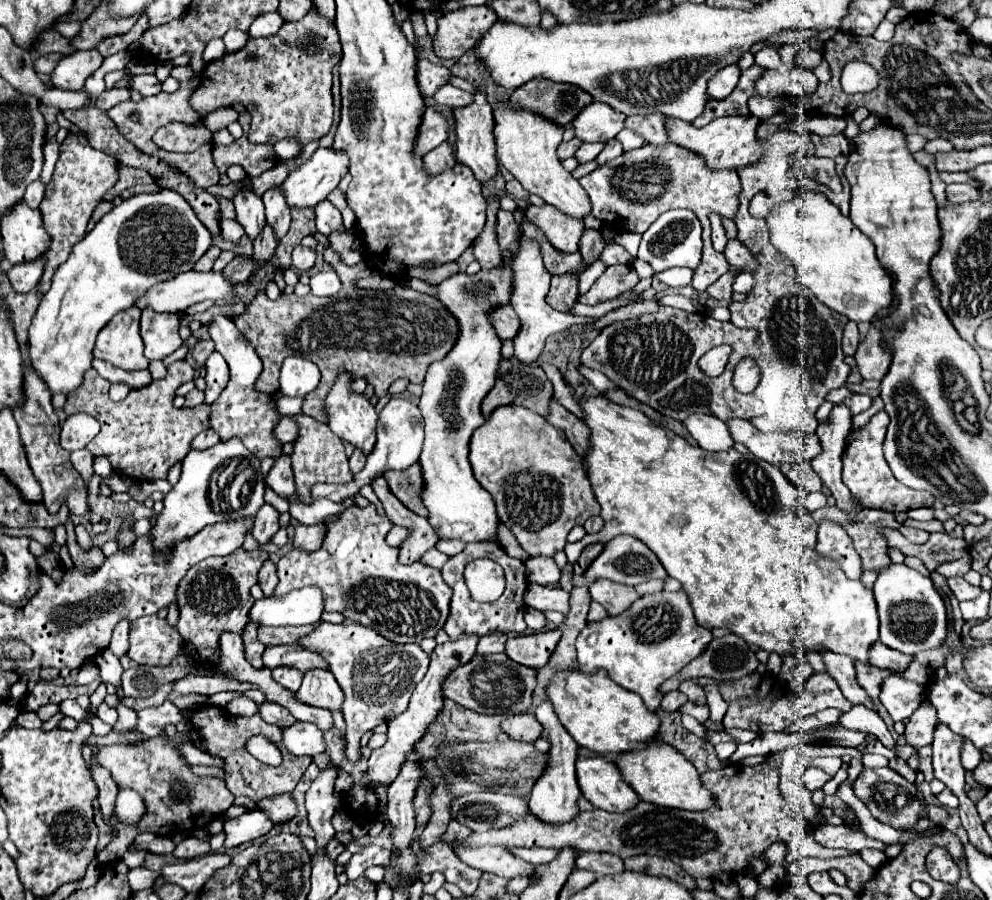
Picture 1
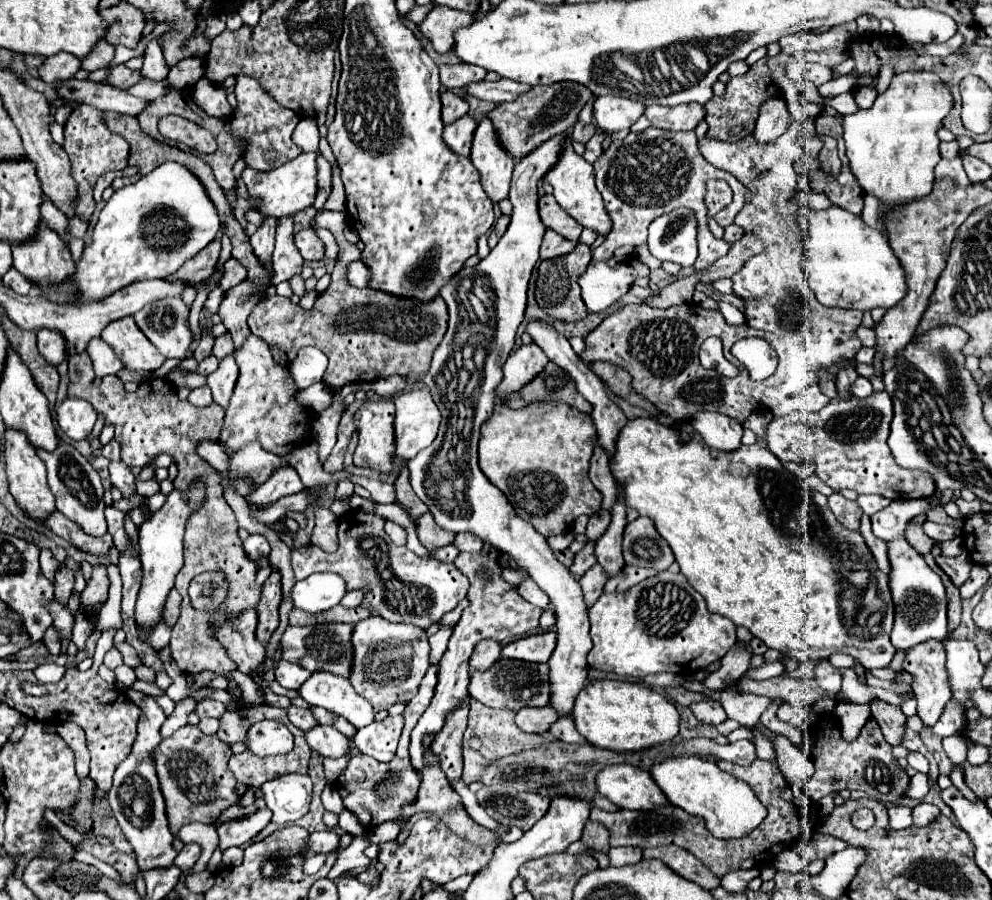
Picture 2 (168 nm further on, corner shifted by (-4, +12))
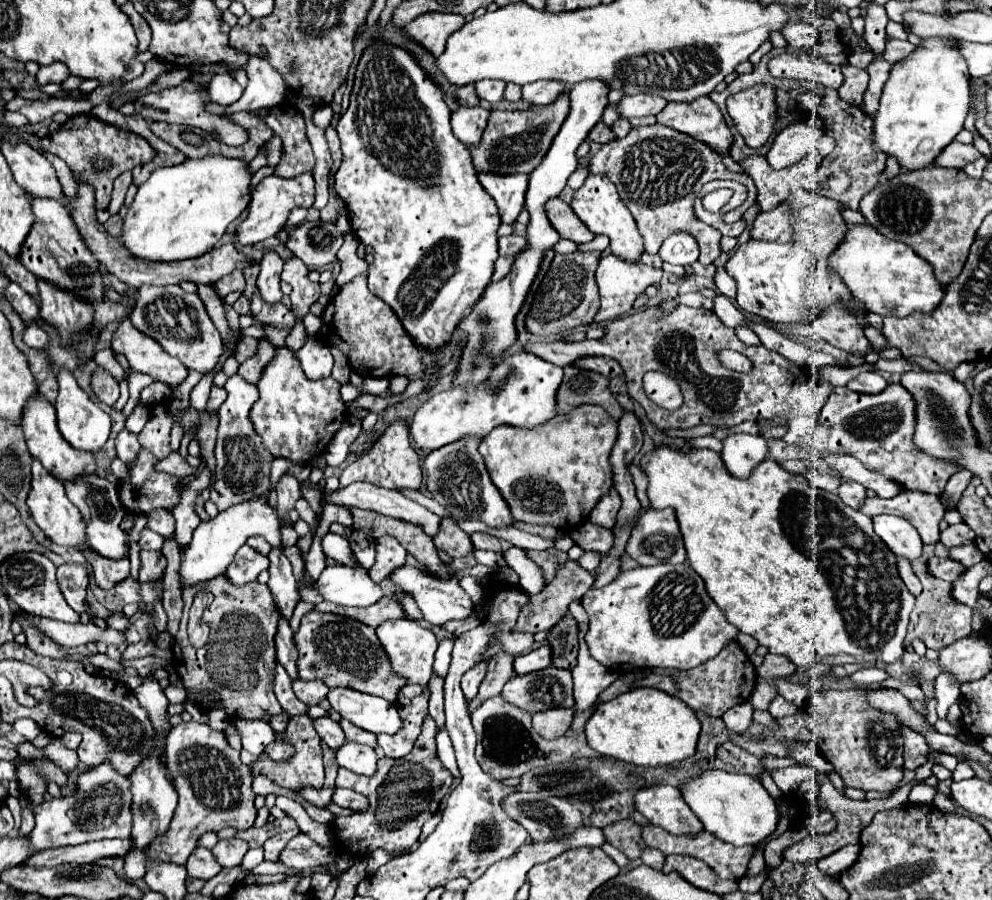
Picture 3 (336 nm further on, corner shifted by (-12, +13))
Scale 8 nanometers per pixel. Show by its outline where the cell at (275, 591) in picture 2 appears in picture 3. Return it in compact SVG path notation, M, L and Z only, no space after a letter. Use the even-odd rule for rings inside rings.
M280 619L280 625L278 625L278 633L276 633L276 659L288 671L290 679L298 677L298 669L296 669L298 649L296 649L296 643L292 639L292 629L286 623L286 619Z

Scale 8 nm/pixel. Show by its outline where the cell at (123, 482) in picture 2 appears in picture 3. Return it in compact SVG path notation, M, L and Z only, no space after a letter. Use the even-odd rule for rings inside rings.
M122 429L116 437L116 453L124 463L130 463L136 459L140 451L140 443L136 439L136 433L130 433L128 429Z

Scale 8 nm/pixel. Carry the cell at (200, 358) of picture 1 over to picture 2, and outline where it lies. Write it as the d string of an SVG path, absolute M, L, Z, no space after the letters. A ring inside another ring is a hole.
M224 332L222 336L218 336L218 338L214 340L212 354L214 354L216 358L224 358L226 354L232 354L232 348L234 348L234 342L232 342L230 334L228 334L228 332Z

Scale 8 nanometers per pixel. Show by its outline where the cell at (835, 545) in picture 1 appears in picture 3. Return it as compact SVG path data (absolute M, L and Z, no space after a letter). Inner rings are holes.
M844 481L838 487L838 495L842 497L842 501L846 505L850 505L852 509L858 509L864 503L864 499L866 499L866 487L856 483L856 481Z

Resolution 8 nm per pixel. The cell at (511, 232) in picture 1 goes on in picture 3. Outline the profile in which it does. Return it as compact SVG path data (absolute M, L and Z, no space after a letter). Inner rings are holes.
M510 235L510 237L500 237L500 255L514 255L518 251L522 251L526 247L526 239L518 237L518 235Z

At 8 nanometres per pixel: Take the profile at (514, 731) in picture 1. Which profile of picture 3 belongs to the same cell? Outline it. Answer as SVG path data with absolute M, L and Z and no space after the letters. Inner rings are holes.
M548 709L532 715L534 729L546 737L546 739L558 739L562 737L572 723L574 709Z

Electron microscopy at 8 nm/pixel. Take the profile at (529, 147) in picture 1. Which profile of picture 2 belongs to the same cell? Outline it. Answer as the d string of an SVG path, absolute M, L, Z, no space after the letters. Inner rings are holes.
M566 136L562 140L562 150L558 154L558 162L554 164L554 168L550 168L550 172L546 172L546 178L542 178L544 182L550 182L552 188L554 188L554 198L556 202L572 216L576 218L578 224L582 226L588 226L592 228L594 232L598 234L608 234L612 230L612 222L610 222L610 216L604 208L604 202L602 202L602 196L600 192L596 190L594 186L594 170L592 170L592 164L586 162L582 156L578 156L574 150L572 150L572 140L570 136Z

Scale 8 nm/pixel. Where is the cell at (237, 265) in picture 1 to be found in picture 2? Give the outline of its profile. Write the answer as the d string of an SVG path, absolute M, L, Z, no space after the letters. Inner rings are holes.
M230 258L224 264L224 276L220 280L220 288L222 290L230 290L230 288L238 286L244 280L246 280L246 268L242 268L242 264L238 264L238 260Z

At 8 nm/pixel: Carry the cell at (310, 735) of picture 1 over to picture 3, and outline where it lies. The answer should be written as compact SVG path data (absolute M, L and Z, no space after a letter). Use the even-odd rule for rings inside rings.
M346 743L342 745L338 751L336 751L336 759L338 759L338 765L352 771L352 773L358 773L358 775L374 775L374 771L378 769L376 767L376 753L372 747L362 747L358 743Z

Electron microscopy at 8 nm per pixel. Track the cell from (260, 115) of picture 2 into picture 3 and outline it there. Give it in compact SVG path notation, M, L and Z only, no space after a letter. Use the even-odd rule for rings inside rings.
M276 105L258 111L270 129L282 137L284 155L276 165L276 175L292 179L314 169L314 153L306 139L306 125L302 113L294 105Z

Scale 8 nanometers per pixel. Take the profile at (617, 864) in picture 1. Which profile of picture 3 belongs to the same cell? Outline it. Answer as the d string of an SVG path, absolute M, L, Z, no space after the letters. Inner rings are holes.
M646 847L644 851L642 851L642 863L646 863L646 865L650 865L652 869L662 869L664 867L664 855L662 855L662 851L658 851L658 849L652 849L652 847Z

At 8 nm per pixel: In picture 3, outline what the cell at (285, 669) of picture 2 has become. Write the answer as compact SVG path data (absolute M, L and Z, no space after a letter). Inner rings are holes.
M302 679L294 681L294 693L306 705L318 705L322 699L326 699L328 691L330 689L318 681L302 681Z

